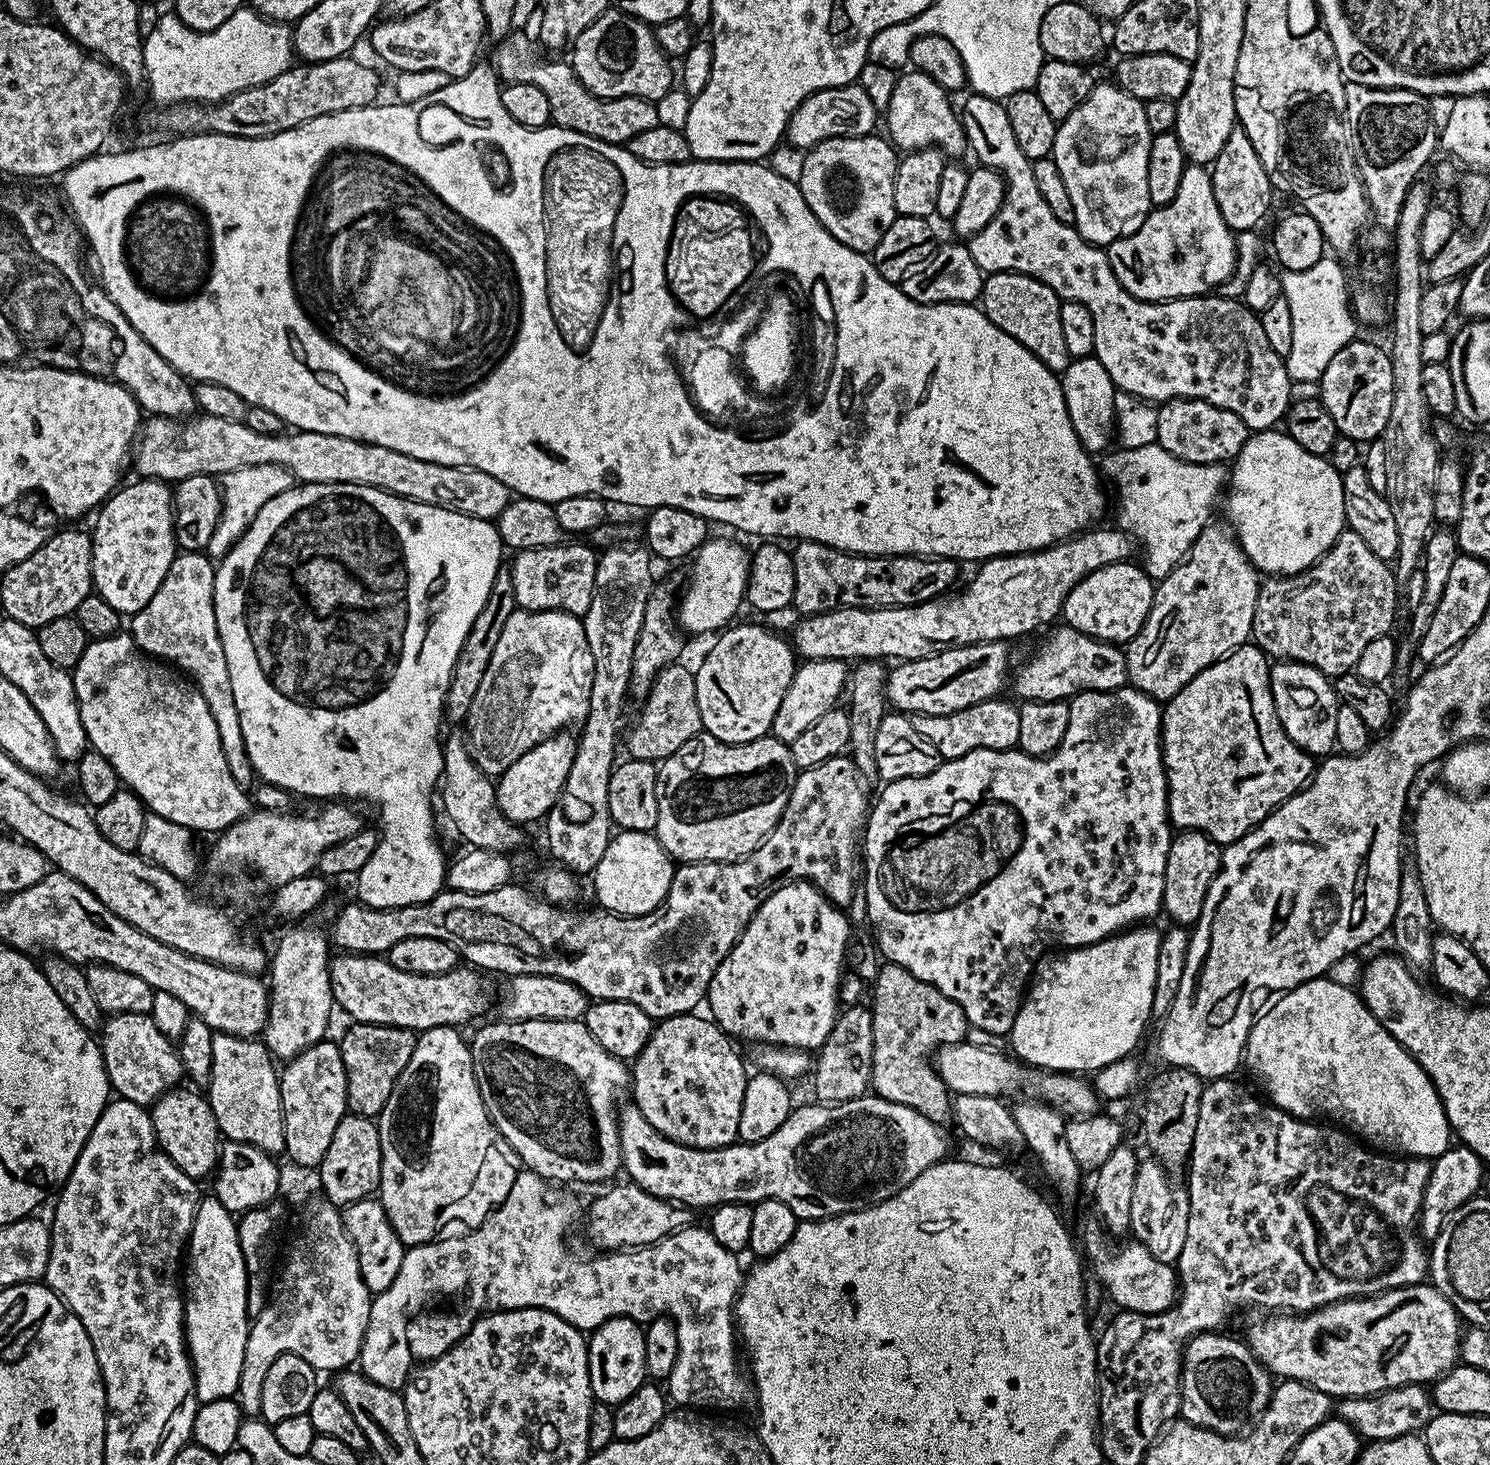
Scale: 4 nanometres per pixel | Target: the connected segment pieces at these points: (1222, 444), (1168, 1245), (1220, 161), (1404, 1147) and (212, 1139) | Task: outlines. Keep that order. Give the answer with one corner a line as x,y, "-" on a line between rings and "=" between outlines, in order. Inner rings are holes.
1165,400
1159,405
1156,443
1188,463
1224,464
1235,461
1250,429
1238,414
1205,400
=
1145,1159
1140,1165
1138,1174
1134,1178
1134,1194
1130,1205
1130,1232
1134,1237
1135,1243
1146,1246
1158,1262
1166,1262
1175,1265
1176,1259
1182,1254
1182,1246
1186,1246
1186,1226
1188,1225
1188,1205
1185,1197
1180,1196
1172,1189
1169,1173
1165,1172
1155,1159
=
1236,126
1226,140
1221,153
1210,165
1214,202
1233,233
1248,234
1264,220
1264,215
1272,208
1273,177
1262,166
1253,143
1244,130
=
1321,978
1319,980
1308,980
1291,988
1289,992
1279,997
1277,1004
1272,1004
1264,1013
1257,1015
1252,1022
1252,1029
1248,1031
1248,1041
1244,1047
1243,1067
1248,1067
1248,1072
1264,1087
1263,1095
1267,1097
1276,1107
1283,1112
1289,1112
1291,1116
1299,1116
1301,1120
1312,1120
1313,1118
1324,1118
1329,1116
1329,1121
1335,1122
1341,1129
1347,1130
1353,1137
1359,1138
1365,1145
1376,1150
1387,1150
1392,1154
1399,1154
1404,1158
1435,1158
1442,1155
1449,1147
1450,1129
1448,1119
1444,1113
1444,1107
1440,1101
1440,1095
1432,1085
1432,1079
1418,1066
1418,1062
1398,1041
1390,1035
1386,1029
1374,1018
1374,1014
1368,1009
1364,1001
1360,999
1355,991
1352,992
1347,983
=
177,1086
164,1092
151,1105
152,1125
160,1151
164,1152
192,1180
203,1181
203,1176
211,1177
220,1160
222,1137
220,1127
214,1118
214,1110
203,1095
200,1096
191,1087

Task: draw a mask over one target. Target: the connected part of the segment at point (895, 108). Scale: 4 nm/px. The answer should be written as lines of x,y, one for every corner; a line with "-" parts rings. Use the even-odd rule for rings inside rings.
913,68
907,71
897,77
889,106
884,111
889,141
904,152
933,147
949,159
961,159
960,156
968,150
967,140
959,115
949,102
949,93
928,74

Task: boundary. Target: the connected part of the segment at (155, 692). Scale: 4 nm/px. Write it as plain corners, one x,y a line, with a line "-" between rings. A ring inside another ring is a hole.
117,634
107,636
101,640
92,640
86,646
82,658
76,663
72,672
72,681
76,691
76,701
80,707
82,726
88,735
89,745
108,759
110,766
114,766
114,770
120,775
121,781
136,793
137,798
143,802
149,813
166,818
170,822
178,822
178,826
191,828
193,833
196,834
200,834
200,832
219,834
253,811
254,804
248,801
248,796
244,793
247,791
236,781
234,774
230,774
230,766
226,762
222,742
218,738
218,726
214,726
214,714
210,714
210,706
206,706
206,698
202,698
200,691
187,679
181,678
179,675
176,675
177,677
171,676
167,670
169,671
161,661
141,652
140,648
133,642
131,635

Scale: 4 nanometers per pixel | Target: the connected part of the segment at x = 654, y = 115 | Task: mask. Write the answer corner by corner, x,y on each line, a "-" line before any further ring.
504,52
500,56
501,81
530,82
539,86
550,102
552,124
557,128
572,128
576,132
586,134
595,140
607,144
627,145
634,134
642,134
642,130
650,130
650,126
658,126
658,110
655,103
642,98
627,96
626,98
598,98
582,86
582,82
574,74
571,63
560,60
523,60
516,52

